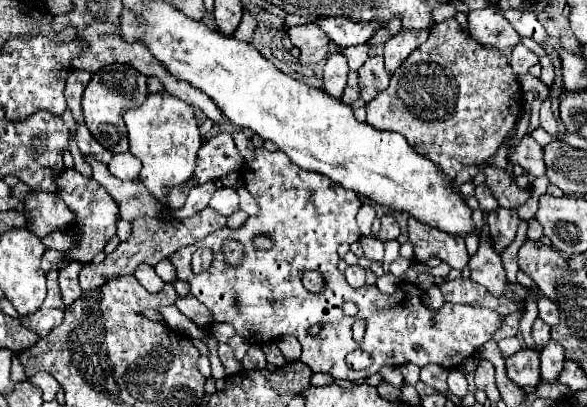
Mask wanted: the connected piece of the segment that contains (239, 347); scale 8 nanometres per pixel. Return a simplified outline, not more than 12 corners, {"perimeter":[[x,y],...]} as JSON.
{"perimeter":[[240,335],[232,337],[228,345],[234,349],[234,357],[242,361],[248,343]]}

